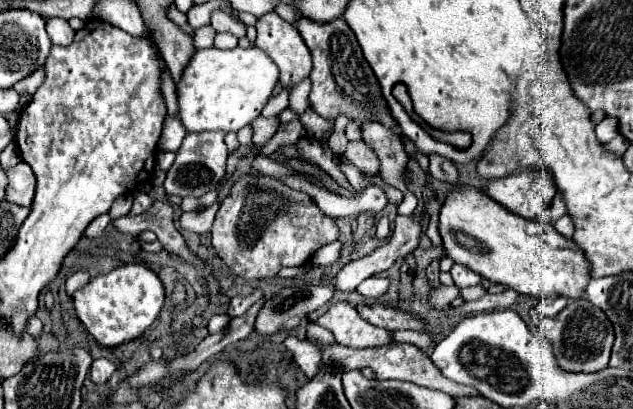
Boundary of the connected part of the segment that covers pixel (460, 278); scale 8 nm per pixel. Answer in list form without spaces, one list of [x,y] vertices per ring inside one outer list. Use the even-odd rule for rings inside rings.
[[[457,263],[451,269],[451,277],[453,277],[457,287],[471,287],[471,285],[479,285],[483,281],[483,277],[479,273],[471,271],[465,265],[457,265]]]

